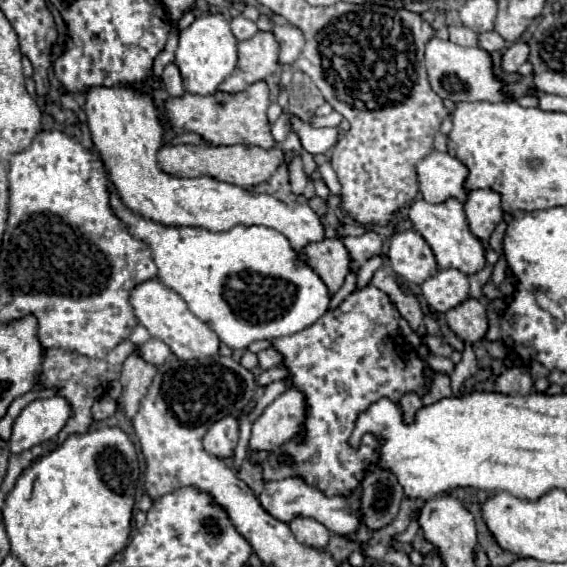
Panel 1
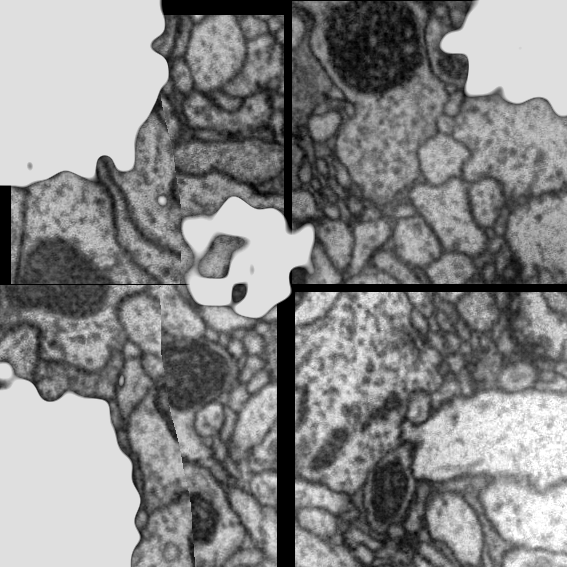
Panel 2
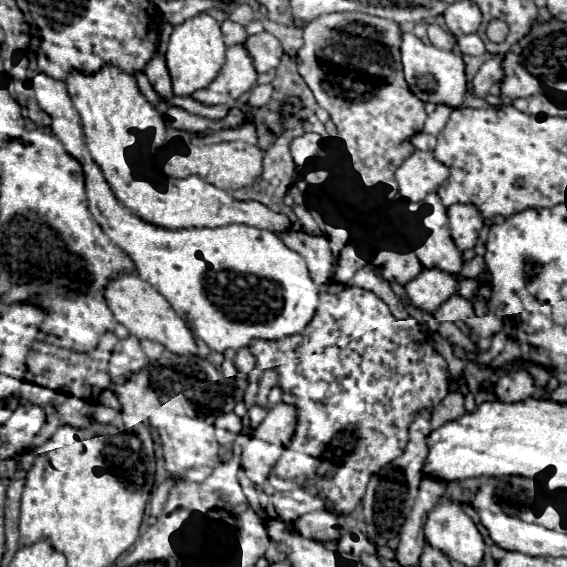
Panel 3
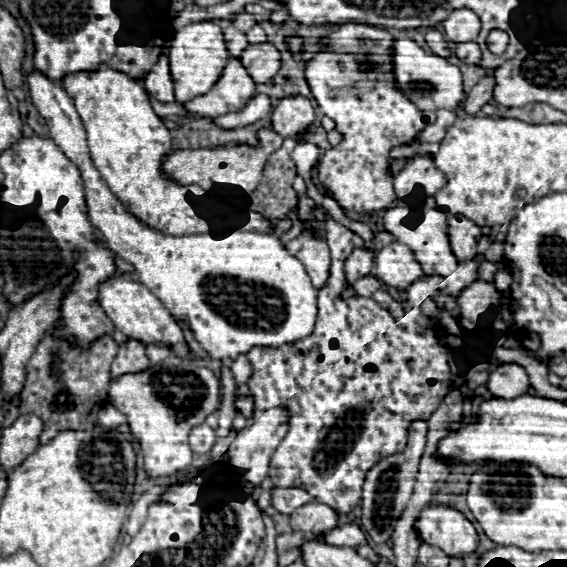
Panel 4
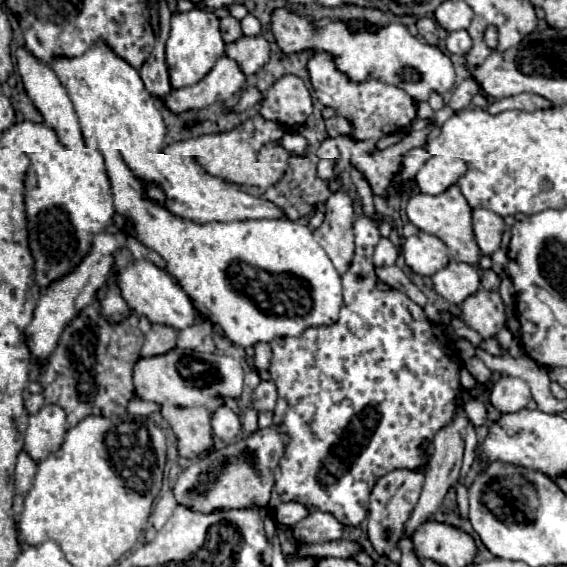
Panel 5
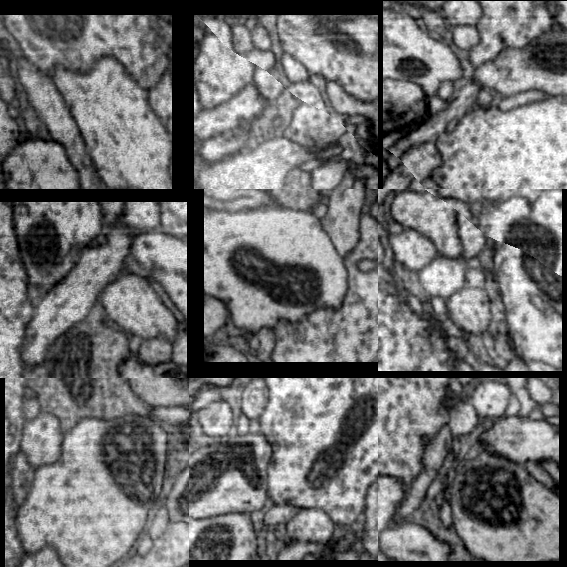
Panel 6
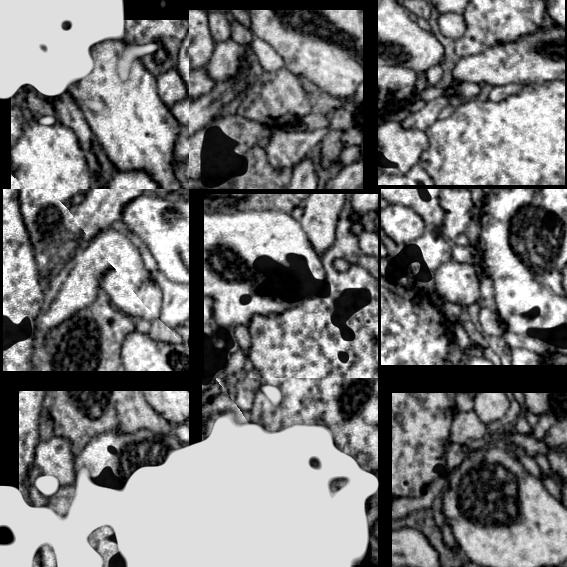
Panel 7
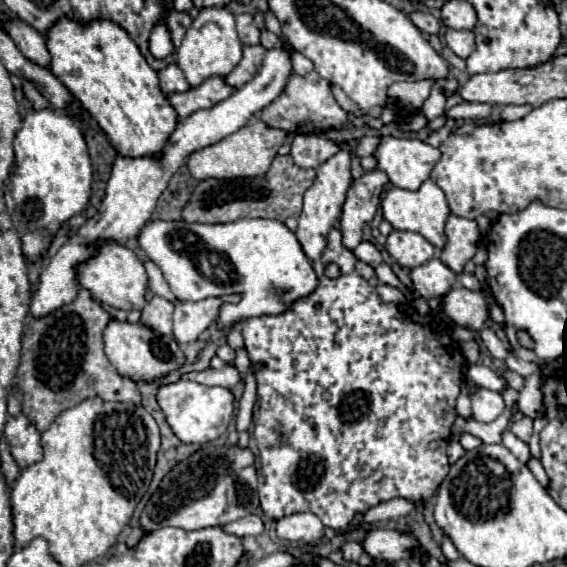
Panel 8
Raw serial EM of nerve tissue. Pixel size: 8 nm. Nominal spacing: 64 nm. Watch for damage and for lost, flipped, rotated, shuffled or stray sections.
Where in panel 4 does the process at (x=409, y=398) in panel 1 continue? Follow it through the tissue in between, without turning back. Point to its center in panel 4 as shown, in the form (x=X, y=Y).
(x=390, y=486)

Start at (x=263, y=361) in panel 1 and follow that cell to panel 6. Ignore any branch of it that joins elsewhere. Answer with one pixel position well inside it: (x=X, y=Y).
(x=266, y=345)

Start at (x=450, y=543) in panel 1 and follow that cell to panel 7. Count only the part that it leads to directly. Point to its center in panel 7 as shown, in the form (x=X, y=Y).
(x=406, y=548)

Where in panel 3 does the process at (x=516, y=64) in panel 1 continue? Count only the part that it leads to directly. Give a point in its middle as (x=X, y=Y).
(x=492, y=72)

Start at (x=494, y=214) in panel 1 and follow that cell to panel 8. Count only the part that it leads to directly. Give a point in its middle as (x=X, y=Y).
(x=463, y=235)

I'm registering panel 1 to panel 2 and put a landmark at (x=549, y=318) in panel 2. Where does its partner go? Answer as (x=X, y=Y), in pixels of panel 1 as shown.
(x=540, y=327)

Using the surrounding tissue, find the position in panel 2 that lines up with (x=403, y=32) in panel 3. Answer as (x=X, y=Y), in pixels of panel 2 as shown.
(x=421, y=13)

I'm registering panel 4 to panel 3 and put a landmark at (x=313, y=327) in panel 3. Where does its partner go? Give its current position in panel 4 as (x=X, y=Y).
(x=314, y=335)

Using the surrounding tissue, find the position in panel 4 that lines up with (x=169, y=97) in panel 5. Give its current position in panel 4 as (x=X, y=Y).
(x=174, y=108)

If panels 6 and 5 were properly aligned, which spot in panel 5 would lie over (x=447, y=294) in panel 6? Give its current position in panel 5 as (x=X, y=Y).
(x=460, y=296)

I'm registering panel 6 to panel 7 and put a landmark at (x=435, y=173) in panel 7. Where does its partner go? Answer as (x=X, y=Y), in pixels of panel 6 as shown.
(x=445, y=185)

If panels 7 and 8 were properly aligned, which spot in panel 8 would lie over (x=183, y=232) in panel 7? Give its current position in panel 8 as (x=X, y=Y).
(x=192, y=252)

